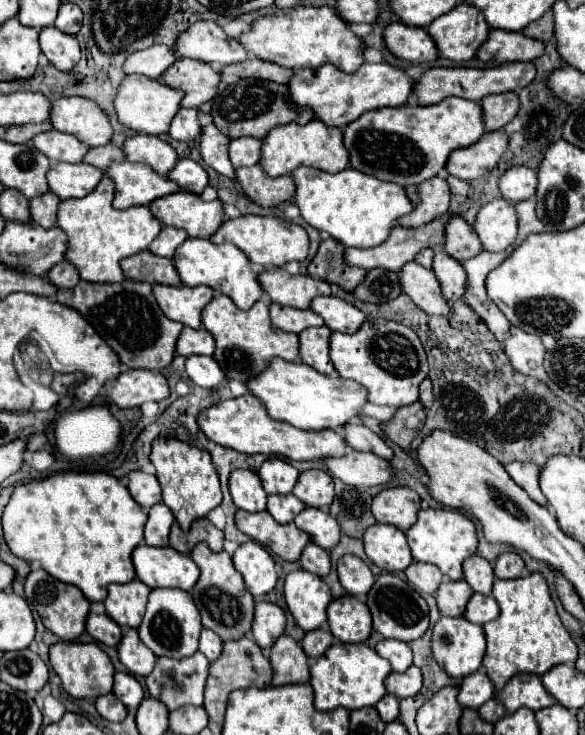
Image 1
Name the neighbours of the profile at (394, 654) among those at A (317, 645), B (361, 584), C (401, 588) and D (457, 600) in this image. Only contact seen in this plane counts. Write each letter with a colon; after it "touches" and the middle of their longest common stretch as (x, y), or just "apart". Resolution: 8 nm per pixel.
A: apart
B: apart
C: touches (396, 640)
D: apart

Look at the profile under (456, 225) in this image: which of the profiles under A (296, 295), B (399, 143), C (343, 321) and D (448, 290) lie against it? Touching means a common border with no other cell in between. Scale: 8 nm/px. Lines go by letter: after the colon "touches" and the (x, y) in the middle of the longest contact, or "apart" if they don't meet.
A: apart
B: apart
C: apart
D: touches (451, 255)

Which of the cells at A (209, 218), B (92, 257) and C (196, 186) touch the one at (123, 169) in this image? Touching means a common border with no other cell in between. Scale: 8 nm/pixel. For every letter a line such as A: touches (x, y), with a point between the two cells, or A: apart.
A: touches (163, 196)
B: touches (114, 195)
C: touches (174, 182)

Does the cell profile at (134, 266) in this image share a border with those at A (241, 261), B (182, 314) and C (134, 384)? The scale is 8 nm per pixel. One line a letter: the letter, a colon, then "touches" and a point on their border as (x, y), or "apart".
A: touches (176, 270)
B: touches (166, 284)
C: apart

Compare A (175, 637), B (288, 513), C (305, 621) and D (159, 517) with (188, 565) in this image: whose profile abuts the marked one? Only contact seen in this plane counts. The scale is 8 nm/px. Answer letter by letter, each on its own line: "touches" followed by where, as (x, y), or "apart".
A: touches (171, 587)
B: apart
C: apart
D: touches (155, 546)

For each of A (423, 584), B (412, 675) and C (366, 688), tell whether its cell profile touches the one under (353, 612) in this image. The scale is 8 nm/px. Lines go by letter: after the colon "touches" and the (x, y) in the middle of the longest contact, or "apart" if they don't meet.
A: apart
B: apart
C: touches (349, 643)

